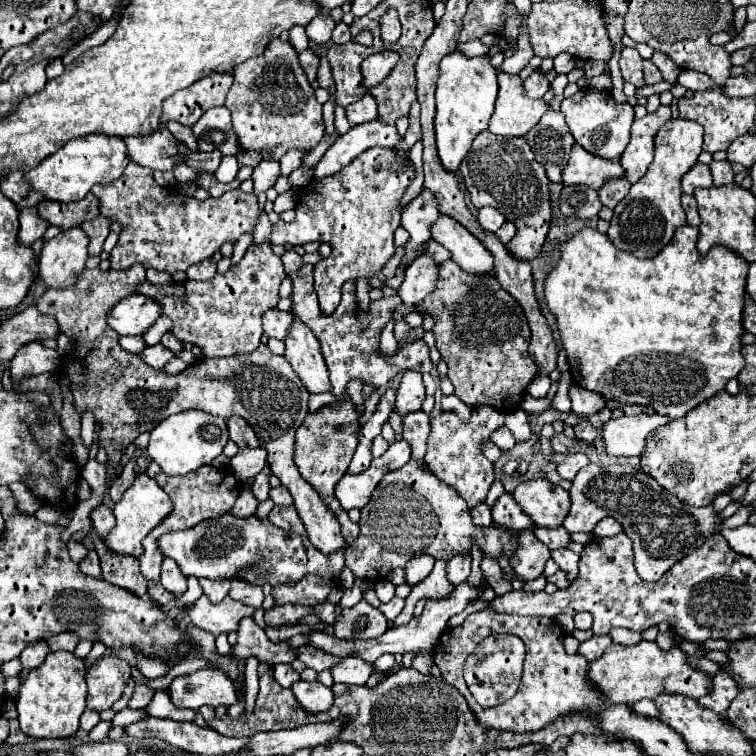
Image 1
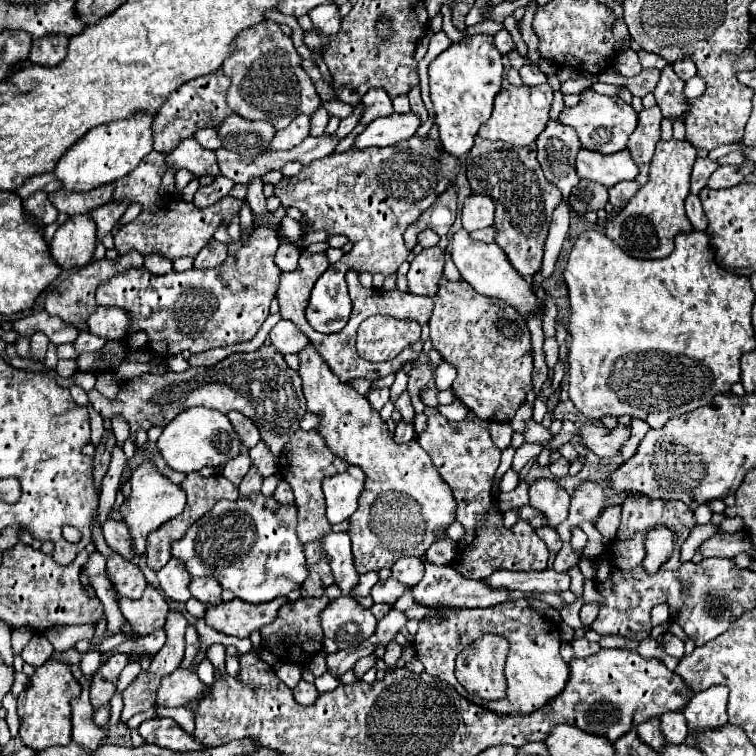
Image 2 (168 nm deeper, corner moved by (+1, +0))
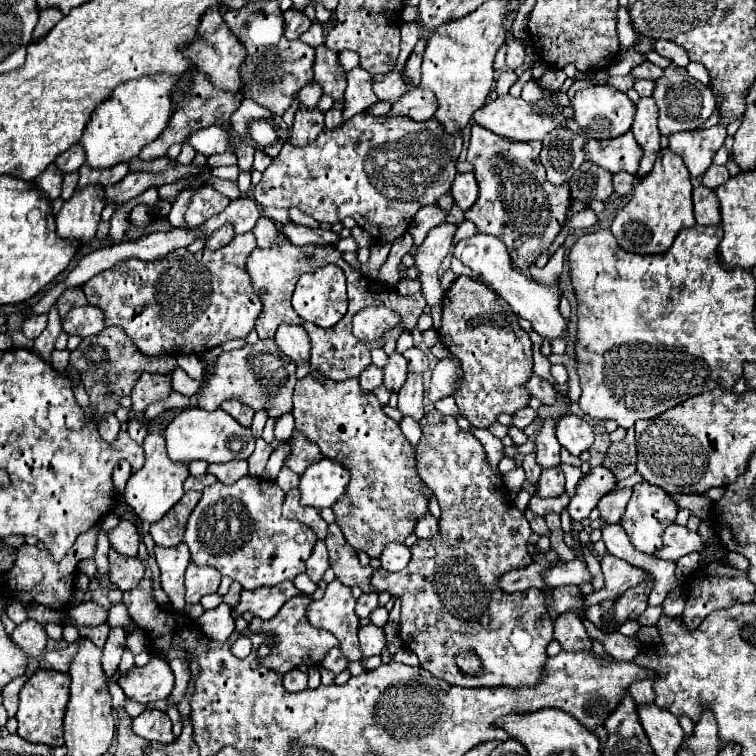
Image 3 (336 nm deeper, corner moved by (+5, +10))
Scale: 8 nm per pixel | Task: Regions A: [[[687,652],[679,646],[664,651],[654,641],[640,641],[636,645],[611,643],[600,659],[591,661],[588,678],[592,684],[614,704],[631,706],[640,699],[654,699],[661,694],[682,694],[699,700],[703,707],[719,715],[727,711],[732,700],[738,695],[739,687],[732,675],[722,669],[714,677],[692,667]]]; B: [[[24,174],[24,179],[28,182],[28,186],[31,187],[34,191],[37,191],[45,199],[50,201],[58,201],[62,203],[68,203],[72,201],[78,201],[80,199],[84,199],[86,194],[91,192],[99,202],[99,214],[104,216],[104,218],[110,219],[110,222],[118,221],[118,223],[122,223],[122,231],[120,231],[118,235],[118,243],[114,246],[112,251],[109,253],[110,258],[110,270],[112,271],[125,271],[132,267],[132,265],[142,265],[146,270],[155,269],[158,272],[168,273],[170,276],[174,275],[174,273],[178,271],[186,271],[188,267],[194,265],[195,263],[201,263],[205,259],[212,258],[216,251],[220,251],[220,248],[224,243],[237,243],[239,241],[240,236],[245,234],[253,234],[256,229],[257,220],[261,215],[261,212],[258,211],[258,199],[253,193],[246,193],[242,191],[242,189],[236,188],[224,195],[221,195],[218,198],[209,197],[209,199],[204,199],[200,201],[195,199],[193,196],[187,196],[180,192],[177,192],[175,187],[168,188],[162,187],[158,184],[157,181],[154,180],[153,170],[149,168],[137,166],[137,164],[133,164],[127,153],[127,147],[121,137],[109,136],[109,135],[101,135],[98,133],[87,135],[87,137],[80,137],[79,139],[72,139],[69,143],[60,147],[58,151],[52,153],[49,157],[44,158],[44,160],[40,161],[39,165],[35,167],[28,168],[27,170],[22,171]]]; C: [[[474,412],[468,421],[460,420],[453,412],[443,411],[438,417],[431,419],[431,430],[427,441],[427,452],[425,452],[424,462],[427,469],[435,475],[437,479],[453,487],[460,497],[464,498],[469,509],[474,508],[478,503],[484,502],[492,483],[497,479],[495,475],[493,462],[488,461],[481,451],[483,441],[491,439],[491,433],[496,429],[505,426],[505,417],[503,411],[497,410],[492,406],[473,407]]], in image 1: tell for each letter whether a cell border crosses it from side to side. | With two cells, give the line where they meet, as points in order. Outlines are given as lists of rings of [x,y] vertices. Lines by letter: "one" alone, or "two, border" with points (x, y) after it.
A: two, border (712, 677), (711, 690), (698, 699)
B: two, border (131, 163), (123, 169), (117, 178), (107, 183), (97, 183), (90, 189), (91, 191)
C: one

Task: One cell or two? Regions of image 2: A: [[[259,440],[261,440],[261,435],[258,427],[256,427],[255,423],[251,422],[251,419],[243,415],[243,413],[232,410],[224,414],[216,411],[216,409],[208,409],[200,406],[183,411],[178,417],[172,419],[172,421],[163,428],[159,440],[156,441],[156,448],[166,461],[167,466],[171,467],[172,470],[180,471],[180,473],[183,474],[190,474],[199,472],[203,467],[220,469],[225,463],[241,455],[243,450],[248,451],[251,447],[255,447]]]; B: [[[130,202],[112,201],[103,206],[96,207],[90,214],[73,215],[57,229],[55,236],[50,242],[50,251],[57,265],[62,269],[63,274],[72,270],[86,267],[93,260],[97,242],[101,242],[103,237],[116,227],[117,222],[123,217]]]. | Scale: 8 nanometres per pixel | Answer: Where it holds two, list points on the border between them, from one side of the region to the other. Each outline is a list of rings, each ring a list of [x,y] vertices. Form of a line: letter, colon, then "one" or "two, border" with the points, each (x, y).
A: two, border (226, 414), (235, 432), (244, 449)
B: two, border (90, 214), (95, 224), (95, 234), (98, 241)

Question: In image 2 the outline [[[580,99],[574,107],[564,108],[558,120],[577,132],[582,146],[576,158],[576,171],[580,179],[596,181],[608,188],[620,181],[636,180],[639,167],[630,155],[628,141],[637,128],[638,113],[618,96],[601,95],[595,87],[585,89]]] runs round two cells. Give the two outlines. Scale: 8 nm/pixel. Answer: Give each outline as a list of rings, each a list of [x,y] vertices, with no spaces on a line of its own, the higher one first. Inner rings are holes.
[[[595,87],[585,89],[580,94],[580,99],[574,107],[563,109],[558,121],[577,132],[582,148],[604,154],[628,148],[630,135],[638,125],[638,113],[631,104],[624,103],[618,96],[601,95]]]
[[[582,148],[577,154],[576,171],[580,179],[596,181],[608,188],[620,181],[636,180],[639,175],[639,167],[628,148],[610,154]]]

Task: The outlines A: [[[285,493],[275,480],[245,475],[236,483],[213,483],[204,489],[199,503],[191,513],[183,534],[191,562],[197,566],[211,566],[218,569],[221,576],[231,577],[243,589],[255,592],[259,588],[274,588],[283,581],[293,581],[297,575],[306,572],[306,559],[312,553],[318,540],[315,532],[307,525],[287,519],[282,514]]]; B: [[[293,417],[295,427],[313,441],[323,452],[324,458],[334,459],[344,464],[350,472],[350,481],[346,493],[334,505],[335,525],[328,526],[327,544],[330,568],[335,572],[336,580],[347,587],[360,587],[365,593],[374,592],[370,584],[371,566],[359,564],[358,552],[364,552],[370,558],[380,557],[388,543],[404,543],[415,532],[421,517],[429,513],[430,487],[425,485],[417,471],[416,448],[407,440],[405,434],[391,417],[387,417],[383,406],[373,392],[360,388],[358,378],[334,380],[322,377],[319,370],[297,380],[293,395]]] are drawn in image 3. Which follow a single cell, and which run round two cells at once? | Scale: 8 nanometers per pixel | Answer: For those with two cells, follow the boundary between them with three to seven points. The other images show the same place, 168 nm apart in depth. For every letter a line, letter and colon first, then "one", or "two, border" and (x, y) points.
A: one
B: two, border (335, 525), (341, 531), (344, 539), (357, 552)

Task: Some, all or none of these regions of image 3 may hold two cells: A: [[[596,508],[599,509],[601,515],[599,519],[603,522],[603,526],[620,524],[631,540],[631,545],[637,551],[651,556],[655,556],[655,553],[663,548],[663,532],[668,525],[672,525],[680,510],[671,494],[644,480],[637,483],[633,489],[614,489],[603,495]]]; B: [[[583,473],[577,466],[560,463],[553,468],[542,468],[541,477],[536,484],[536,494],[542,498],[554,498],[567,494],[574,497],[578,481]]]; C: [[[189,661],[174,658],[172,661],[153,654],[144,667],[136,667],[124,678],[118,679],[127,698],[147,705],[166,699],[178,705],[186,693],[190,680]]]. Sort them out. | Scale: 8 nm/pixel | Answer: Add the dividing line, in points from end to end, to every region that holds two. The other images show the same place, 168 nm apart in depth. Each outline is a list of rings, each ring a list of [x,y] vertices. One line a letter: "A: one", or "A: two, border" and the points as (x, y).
A: two, border (632, 489), (619, 520), (620, 523)
B: two, border (558, 466), (565, 481), (563, 486), (566, 493)
C: two, border (169, 662), (168, 666), (172, 671), (174, 684), (166, 698)

